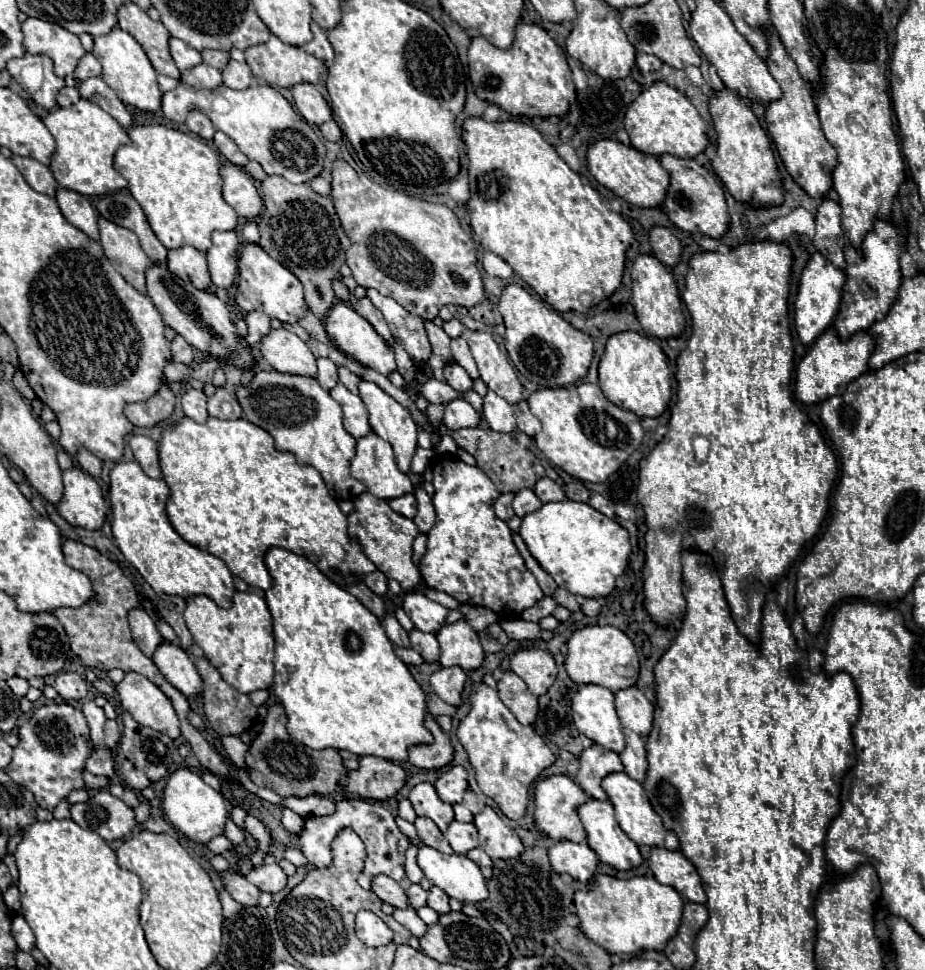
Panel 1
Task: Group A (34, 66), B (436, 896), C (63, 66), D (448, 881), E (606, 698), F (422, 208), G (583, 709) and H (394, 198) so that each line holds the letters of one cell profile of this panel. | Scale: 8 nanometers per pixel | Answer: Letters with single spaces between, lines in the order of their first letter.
A
B
C
D
E G
F H

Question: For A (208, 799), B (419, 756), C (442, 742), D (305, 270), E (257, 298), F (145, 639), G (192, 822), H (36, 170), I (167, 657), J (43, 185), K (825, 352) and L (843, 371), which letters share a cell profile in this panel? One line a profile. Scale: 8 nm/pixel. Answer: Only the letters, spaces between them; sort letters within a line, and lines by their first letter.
A G
B C
D
E
F
H J
I
K L

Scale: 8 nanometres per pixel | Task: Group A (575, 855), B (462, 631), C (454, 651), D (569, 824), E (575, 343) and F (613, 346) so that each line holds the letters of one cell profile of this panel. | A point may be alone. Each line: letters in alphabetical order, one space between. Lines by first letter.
A
B C
D
E
F

